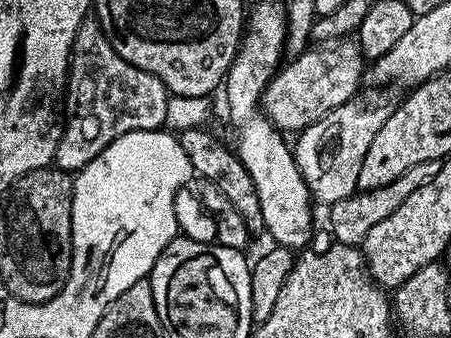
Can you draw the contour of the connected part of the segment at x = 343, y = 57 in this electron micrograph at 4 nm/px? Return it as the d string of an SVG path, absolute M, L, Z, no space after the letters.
M351 39L312 44L294 60L292 65L284 64L267 82L261 98L261 108L267 118L276 129L287 135L298 134L299 130L329 115L329 111L341 107L341 103L351 100L360 92L359 80L362 82L365 77L363 52Z

